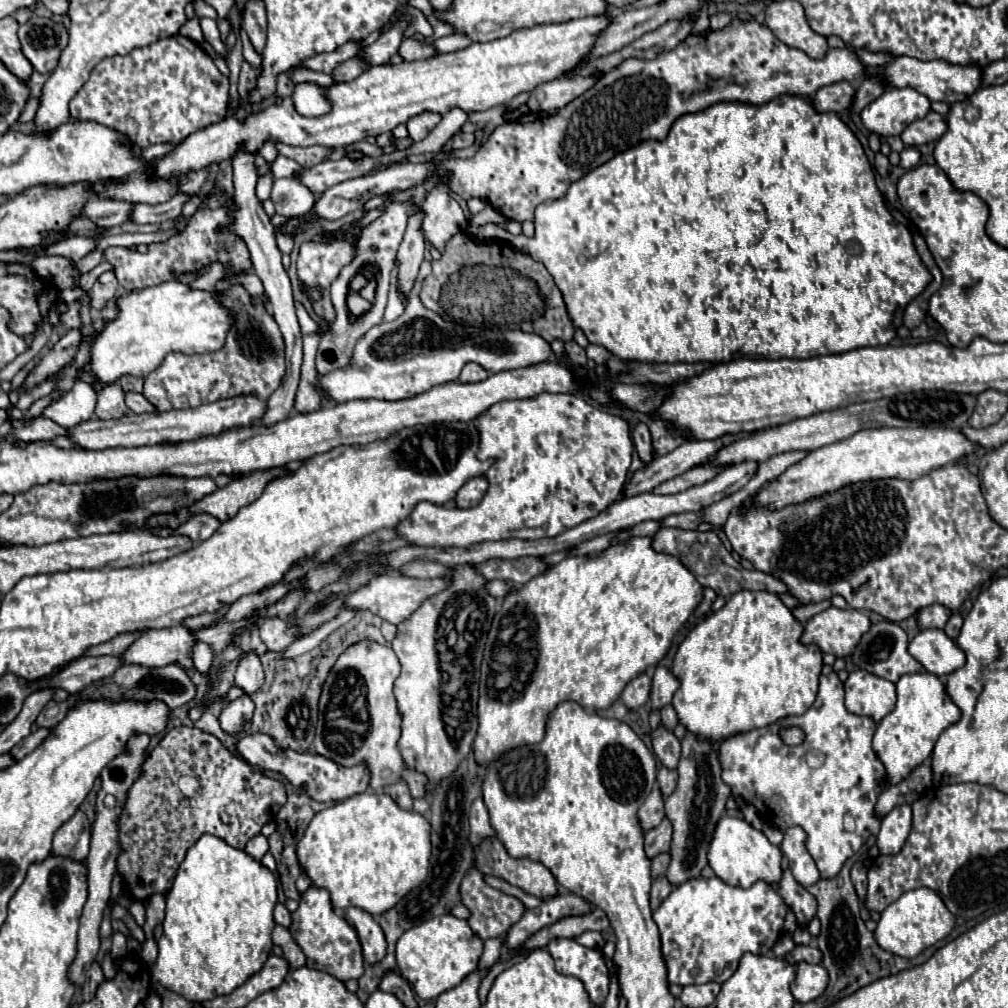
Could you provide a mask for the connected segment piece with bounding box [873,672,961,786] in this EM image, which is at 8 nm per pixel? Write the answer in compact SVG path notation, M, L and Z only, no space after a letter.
M929 672L905 674L899 678L895 686L897 686L895 710L877 724L873 736L873 750L877 758L883 762L887 774L885 782L881 784L889 784L889 786L903 782L919 764L923 764L933 752L939 734L947 726L957 722L957 718L961 718L961 710L957 710L957 706L945 694L943 682Z

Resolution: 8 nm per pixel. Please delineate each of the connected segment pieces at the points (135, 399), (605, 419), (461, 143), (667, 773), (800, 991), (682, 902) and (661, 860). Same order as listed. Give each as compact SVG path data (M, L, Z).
M127 392L127 406L129 406L135 414L157 412L157 408L155 408L143 394L137 394L137 392Z
M543 392L535 398L523 398L523 400L503 400L493 404L489 410L485 410L483 414L479 414L473 420L475 428L479 430L479 450L477 456L479 458L495 458L495 462L491 464L491 468L485 472L485 478L489 482L487 494L483 496L483 502L467 508L467 510L449 510L443 506L433 506L427 502L417 504L417 508L411 512L409 518L405 518L399 524L399 536L405 536L409 542L417 544L417 546L473 546L485 540L503 540L503 538L521 538L521 540L537 540L537 538L545 538L545 536L557 536L561 534L565 528L573 528L589 518L595 518L599 512L607 510L615 500L619 500L621 490L625 486L627 480L627 470L629 470L629 460L631 460L631 452L633 452L633 442L631 442L631 432L629 432L629 424L621 418L621 416L613 416L611 412L599 410L593 404L589 404L587 400L575 396L575 394L551 394L551 392Z
M457 132L457 134L453 136L451 146L453 146L453 148L469 148L469 146L473 146L473 142L475 142L475 136L473 136L473 134Z
M661 768L657 772L657 782L659 782L663 798L667 798L675 790L675 786L677 786L677 772L669 770L669 768Z
M799 962L797 964L797 978L791 984L791 994L797 1002L811 1002L819 998L827 988L827 970L817 964Z
M695 878L677 886L653 912L661 934L661 954L667 966L669 984L723 984L737 970L745 952L767 954L783 934L787 906L775 886L763 880L751 888L727 886L715 878Z
M659 854L659 856L651 862L651 876L653 876L653 878L665 876L667 864L669 864L669 854Z

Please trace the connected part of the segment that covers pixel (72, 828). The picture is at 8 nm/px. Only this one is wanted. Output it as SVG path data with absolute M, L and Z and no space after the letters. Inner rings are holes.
M77 810L55 834L53 838L53 854L55 856L67 856L75 862L85 862L89 854L89 820L87 816Z

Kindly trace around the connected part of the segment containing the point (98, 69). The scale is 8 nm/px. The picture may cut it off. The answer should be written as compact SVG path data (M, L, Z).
M181 34L161 38L149 46L135 48L125 56L111 56L93 68L89 81L69 103L69 111L76 121L99 122L119 134L123 134L131 146L147 148L159 142L179 144L193 130L219 122L227 114L229 102L229 78L223 76L213 58L191 38Z

